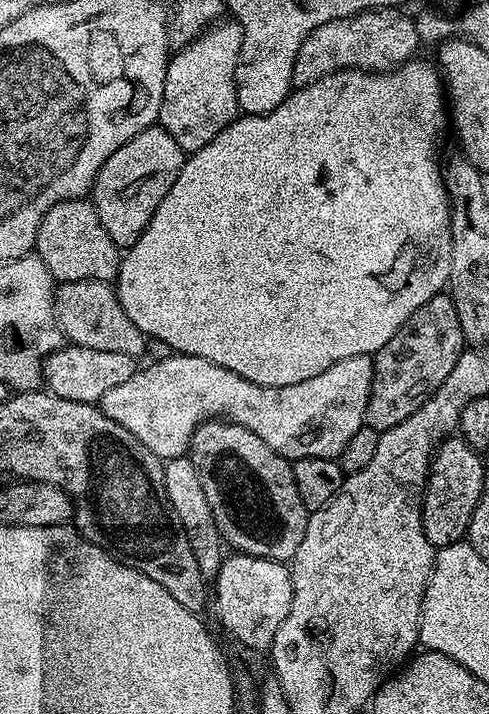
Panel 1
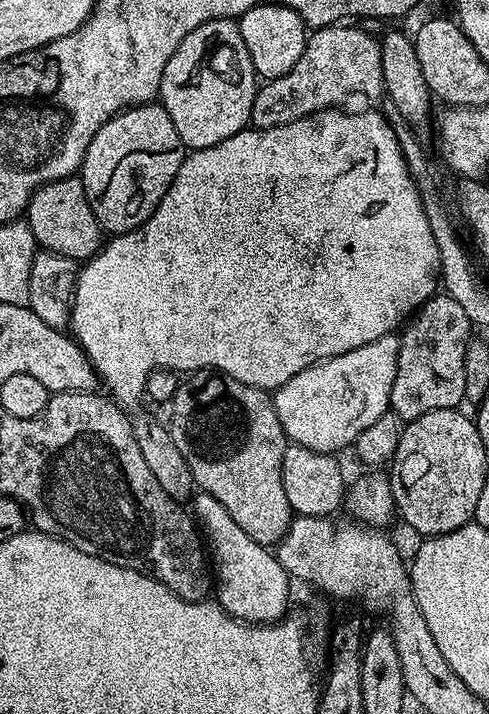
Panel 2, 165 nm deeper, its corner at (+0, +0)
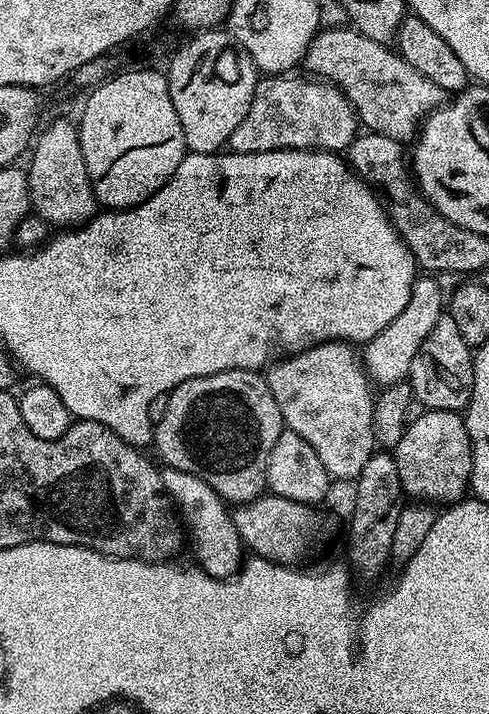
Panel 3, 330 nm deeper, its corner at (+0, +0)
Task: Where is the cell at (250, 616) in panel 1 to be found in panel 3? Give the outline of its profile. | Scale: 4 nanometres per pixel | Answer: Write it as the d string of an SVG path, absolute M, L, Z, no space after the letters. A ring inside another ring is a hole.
M163 465L160 468L165 495L172 500L181 523L185 526L189 549L196 558L197 567L212 579L228 579L239 572L244 561L244 547L234 527L231 509L212 487L202 479Z

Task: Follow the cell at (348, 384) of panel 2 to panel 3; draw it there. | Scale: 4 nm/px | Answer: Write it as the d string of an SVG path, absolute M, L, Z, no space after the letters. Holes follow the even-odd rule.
M432 278L417 279L412 287L410 302L406 302L406 310L402 310L402 314L398 314L398 318L394 318L394 322L390 322L390 326L382 330L382 334L363 345L364 370L377 385L387 386L407 381L414 354L418 354L422 342L430 334L430 330L434 330L445 308L446 296L439 283Z

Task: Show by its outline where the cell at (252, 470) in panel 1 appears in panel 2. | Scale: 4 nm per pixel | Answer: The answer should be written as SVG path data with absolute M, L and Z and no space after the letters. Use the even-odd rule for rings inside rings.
M201 370L191 373L181 383L170 402L171 408L170 431L174 446L178 446L178 454L182 454L186 466L190 466L193 485L222 502L227 513L254 542L265 546L279 544L292 525L294 513L290 502L286 502L286 486L282 486L282 458L290 441L284 435L282 422L278 422L272 396L265 389L246 386L246 382L230 378L225 372Z

